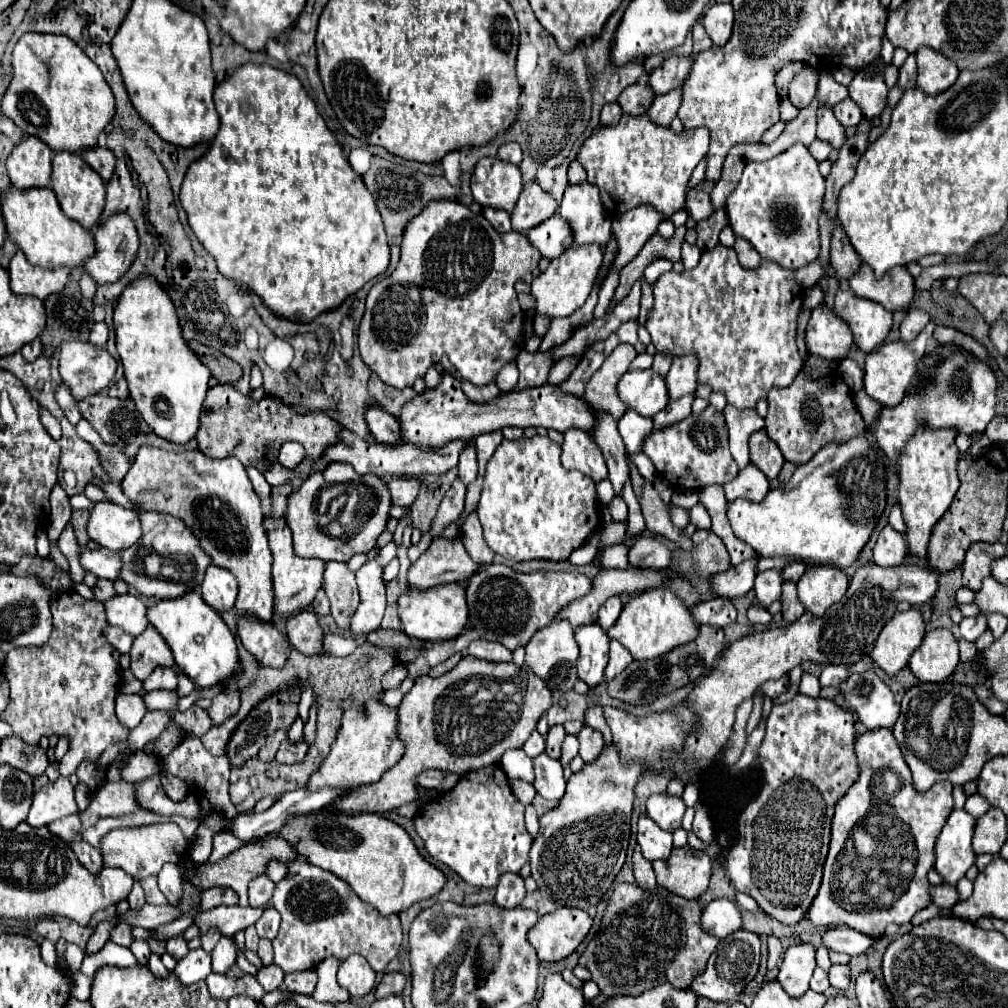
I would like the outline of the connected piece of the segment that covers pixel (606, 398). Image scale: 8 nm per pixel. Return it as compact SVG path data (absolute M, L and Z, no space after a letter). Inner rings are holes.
M619 344L603 362L603 366L591 376L585 388L585 400L593 408L601 408L609 412L615 420L623 416L627 406L619 400L617 382L627 372L631 362L635 360L637 352L631 344Z

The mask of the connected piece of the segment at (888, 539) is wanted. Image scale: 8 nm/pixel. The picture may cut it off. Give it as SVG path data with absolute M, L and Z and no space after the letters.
M885 526L879 532L877 544L873 548L873 560L877 566L883 566L883 568L899 566L903 564L905 552L907 552L905 538L899 532L895 532L891 526Z

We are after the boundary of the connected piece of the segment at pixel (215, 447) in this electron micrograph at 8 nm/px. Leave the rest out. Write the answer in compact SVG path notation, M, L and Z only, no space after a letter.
M217 384L207 392L203 410L201 410L201 424L197 432L199 450L205 456L219 458L219 456L235 456L239 462L249 468L257 468L265 472L271 464L277 462L277 454L283 442L293 440L303 444L307 458L319 458L329 444L337 440L337 432L343 426L329 418L325 412L313 412L307 416L299 416L281 404L275 398L263 398L259 402L243 396L229 384Z

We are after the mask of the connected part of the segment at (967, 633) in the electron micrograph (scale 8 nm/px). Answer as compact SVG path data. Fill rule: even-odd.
M983 614L975 616L975 618L963 618L963 622L959 624L959 630L965 640L975 642L987 630L987 618Z

